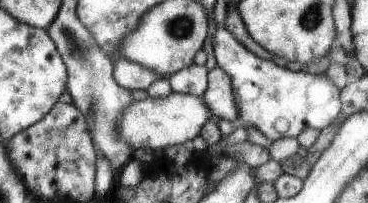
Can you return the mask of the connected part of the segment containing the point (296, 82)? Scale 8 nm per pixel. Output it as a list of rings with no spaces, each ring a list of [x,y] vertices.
[[[218,27],[213,37],[217,65],[225,70],[234,84],[235,97],[241,116],[234,126],[253,125],[274,142],[281,138],[297,138],[307,128],[322,130],[341,112],[340,89],[326,74],[312,74],[279,67],[273,60],[266,60],[251,53],[227,28]]]

